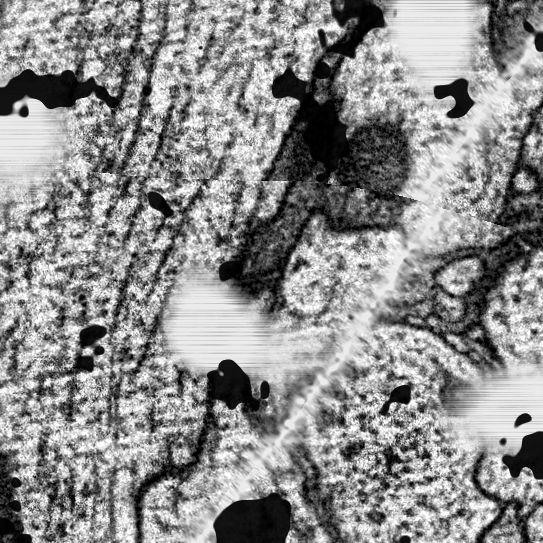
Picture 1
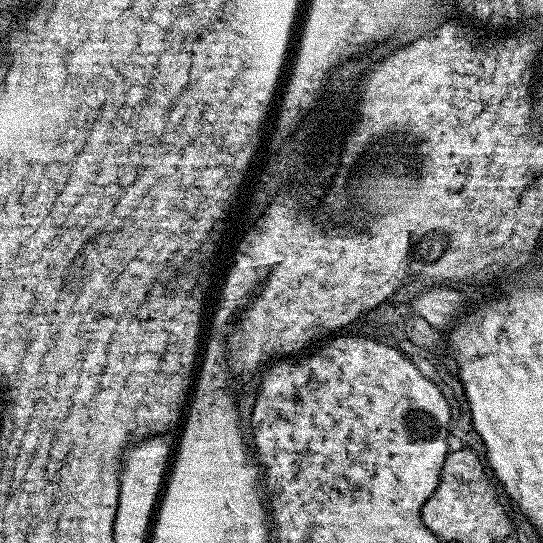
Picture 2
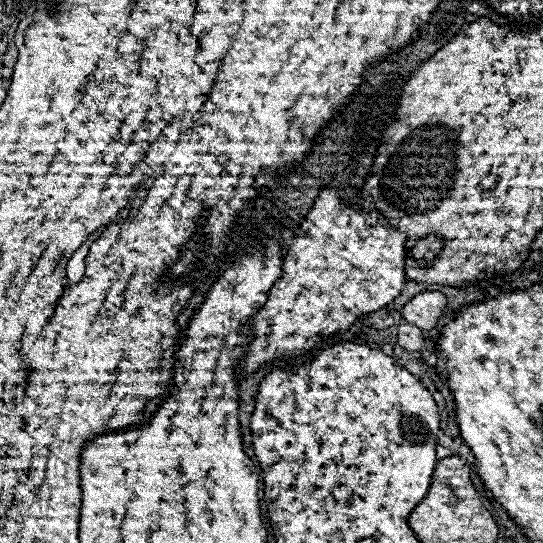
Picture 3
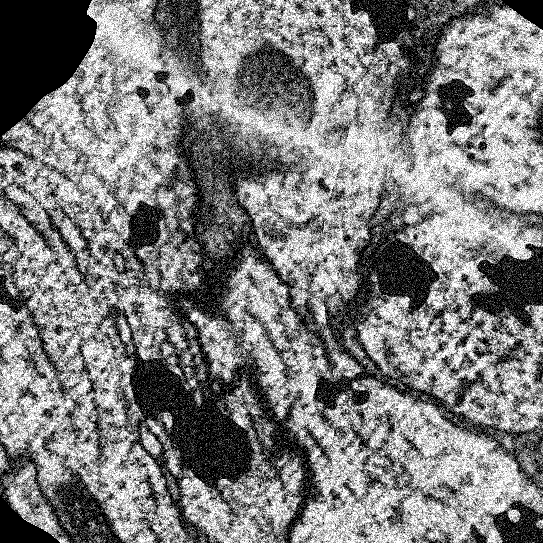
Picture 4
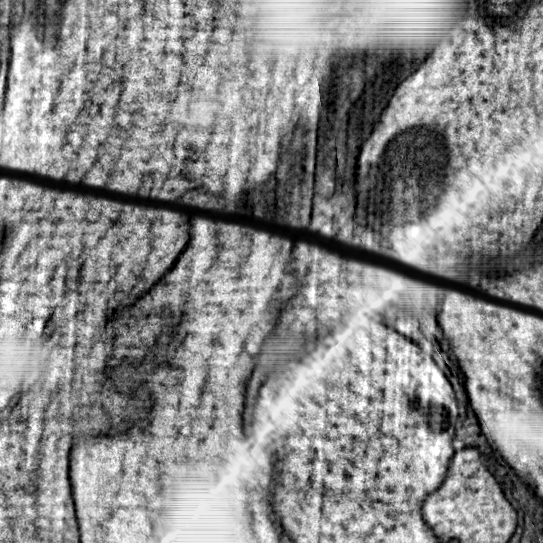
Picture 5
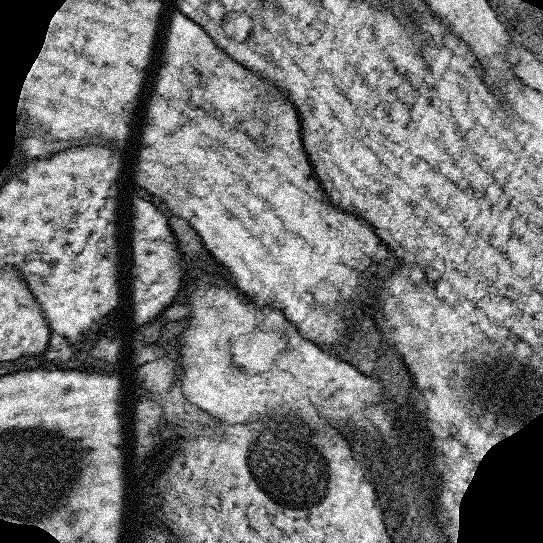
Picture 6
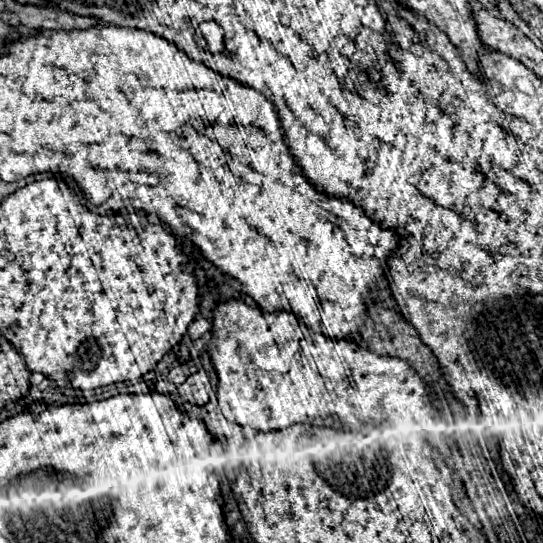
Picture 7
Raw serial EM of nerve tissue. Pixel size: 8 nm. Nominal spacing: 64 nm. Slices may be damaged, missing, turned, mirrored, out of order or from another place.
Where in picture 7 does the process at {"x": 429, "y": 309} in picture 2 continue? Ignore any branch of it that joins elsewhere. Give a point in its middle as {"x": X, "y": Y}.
{"x": 196, "y": 390}

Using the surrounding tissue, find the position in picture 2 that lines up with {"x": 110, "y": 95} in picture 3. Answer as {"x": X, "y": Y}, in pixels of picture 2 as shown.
{"x": 106, "y": 103}

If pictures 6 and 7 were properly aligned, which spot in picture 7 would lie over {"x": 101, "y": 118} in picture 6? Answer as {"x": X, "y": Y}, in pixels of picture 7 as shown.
{"x": 44, "y": 155}

